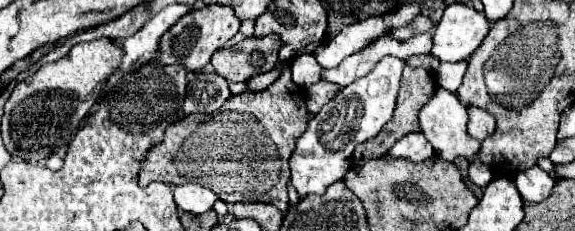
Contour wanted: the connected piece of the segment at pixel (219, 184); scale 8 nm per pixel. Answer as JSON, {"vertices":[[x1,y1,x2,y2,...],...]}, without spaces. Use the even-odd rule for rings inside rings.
{"vertices":[[278,64,280,78,270,84,266,90,252,94,250,90,242,94,234,94,228,98,220,110,214,114,190,114,178,122,174,122,162,140,162,144,154,146,140,170,140,186,146,186,148,182,160,180,170,184,186,184,196,182,202,184,224,202,268,202,280,208,282,212,288,210,288,194,286,186,290,180,290,168,288,158,294,150,294,142,298,136,304,134,308,120,314,116,306,108,306,92,298,84,292,82,290,66]]}

